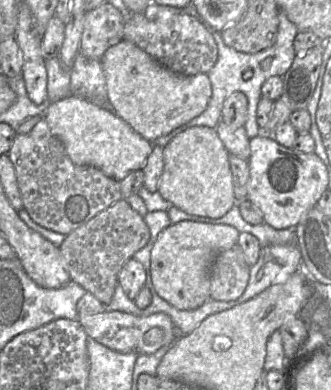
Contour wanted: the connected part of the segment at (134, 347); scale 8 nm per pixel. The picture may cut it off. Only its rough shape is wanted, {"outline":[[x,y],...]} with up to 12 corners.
{"outline":[[163,312],[78,315],[87,337],[120,353],[153,354],[179,336]]}

